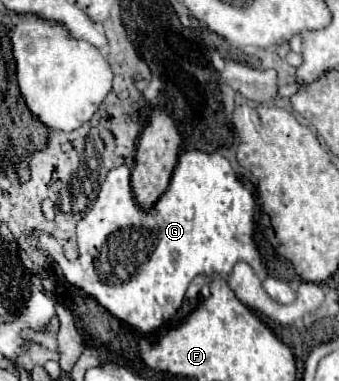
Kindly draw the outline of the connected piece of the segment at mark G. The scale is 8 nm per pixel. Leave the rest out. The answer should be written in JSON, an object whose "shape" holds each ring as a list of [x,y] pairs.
{"shape":[[[180,151],[178,165],[174,167],[168,189],[160,195],[160,199],[152,205],[152,209],[142,209],[130,187],[130,167],[122,165],[112,169],[106,175],[106,181],[100,187],[96,203],[86,211],[80,219],[78,247],[80,257],[76,263],[70,263],[66,257],[58,255],[58,245],[52,235],[42,231],[30,231],[26,241],[32,249],[44,253],[52,263],[62,271],[70,285],[78,287],[84,295],[98,301],[106,311],[124,323],[136,327],[142,333],[150,333],[160,329],[170,317],[180,309],[184,293],[190,281],[198,275],[230,275],[232,267],[238,261],[246,261],[256,275],[264,281],[266,267],[262,265],[262,257],[254,245],[254,197],[252,193],[238,181],[232,165],[219,153],[204,151]]]}

